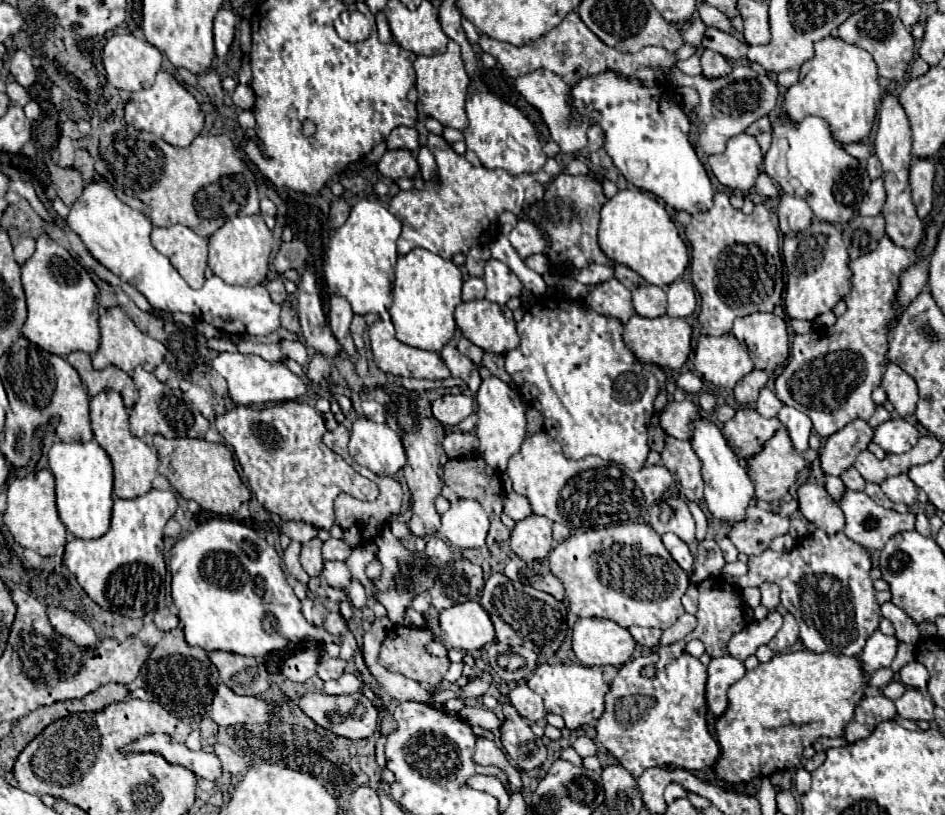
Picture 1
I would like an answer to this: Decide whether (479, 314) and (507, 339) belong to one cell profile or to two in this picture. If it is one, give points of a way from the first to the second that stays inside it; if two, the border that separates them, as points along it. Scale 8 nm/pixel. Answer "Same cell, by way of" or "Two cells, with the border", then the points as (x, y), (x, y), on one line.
Same cell, by way of (490, 332)

